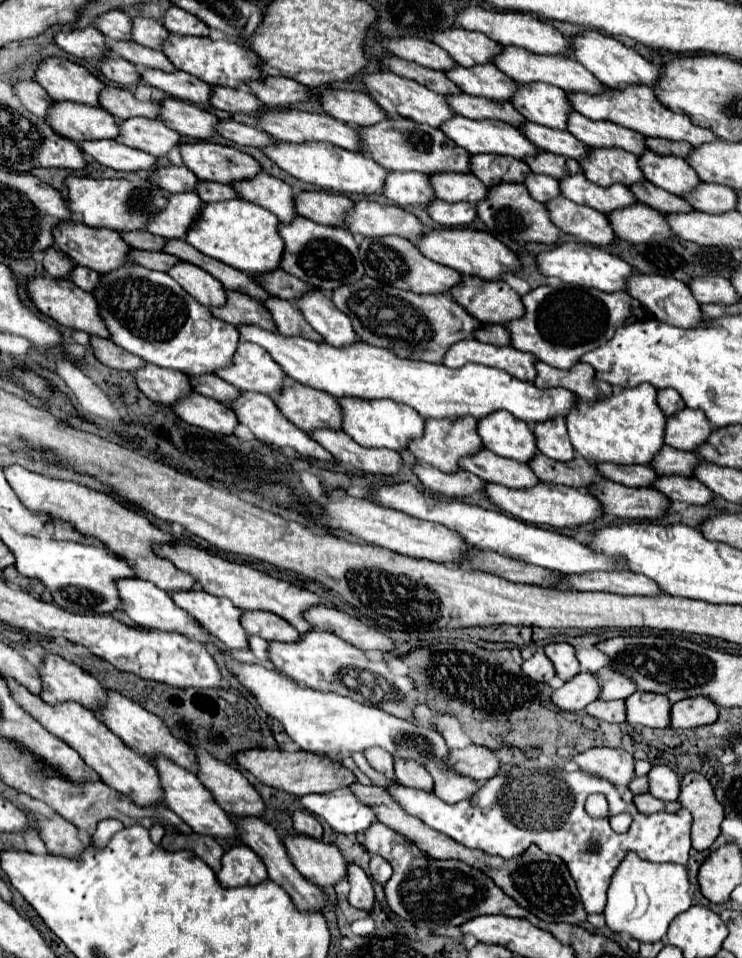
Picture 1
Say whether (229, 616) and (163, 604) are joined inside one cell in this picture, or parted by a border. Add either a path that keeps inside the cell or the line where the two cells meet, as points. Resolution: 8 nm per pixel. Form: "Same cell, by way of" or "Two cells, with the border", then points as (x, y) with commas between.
Two cells, with the border (171, 594), (171, 599), (173, 599), (175, 605), (186, 611), (196, 621), (196, 624), (199, 624), (212, 638), (216, 639), (216, 642), (222, 648)

